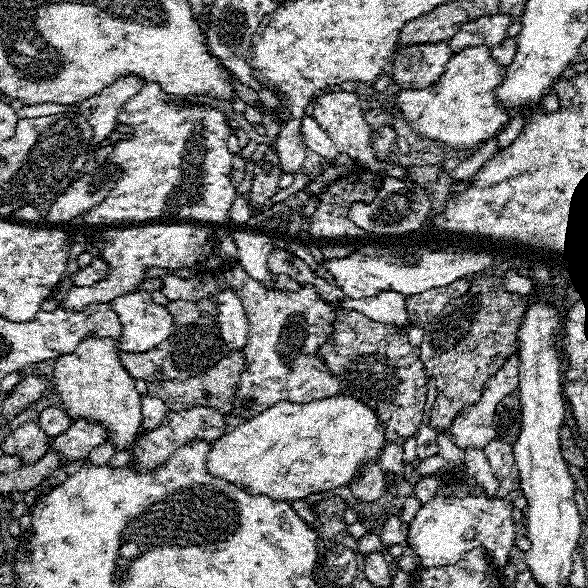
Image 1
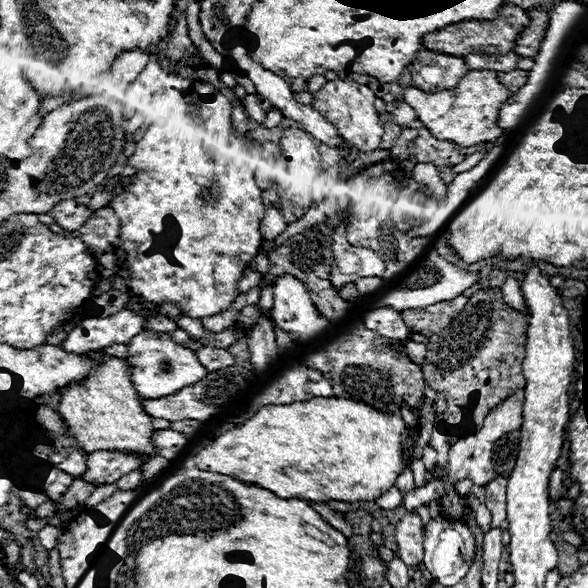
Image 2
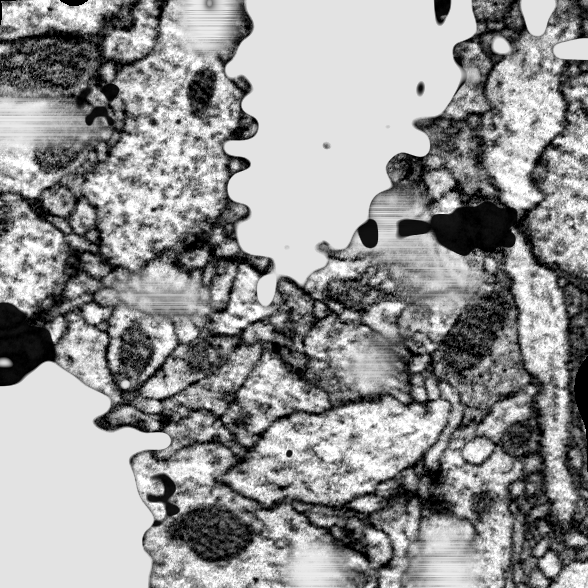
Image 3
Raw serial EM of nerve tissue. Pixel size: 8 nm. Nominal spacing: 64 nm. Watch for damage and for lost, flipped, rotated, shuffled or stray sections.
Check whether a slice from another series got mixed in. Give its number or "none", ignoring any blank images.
none

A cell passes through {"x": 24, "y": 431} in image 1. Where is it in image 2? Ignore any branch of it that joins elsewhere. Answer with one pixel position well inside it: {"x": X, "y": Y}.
{"x": 54, "y": 482}

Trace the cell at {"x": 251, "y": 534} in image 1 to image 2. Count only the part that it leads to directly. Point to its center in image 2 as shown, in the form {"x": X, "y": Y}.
{"x": 163, "y": 541}

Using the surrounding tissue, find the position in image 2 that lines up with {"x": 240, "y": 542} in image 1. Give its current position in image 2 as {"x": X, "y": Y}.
{"x": 239, "y": 530}

